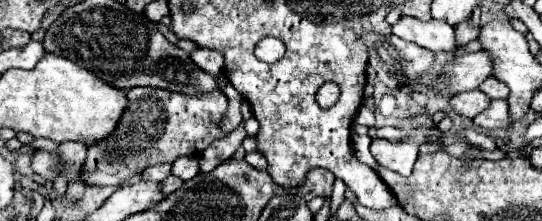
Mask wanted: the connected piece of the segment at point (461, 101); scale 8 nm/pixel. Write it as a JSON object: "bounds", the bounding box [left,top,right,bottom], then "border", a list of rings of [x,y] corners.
{"bounds":[450,90,490,118],"border":[[[472,90],[472,92],[462,92],[450,98],[450,108],[466,118],[474,118],[476,114],[480,114],[486,106],[490,104],[490,98],[484,96],[484,92],[480,90]]]}

